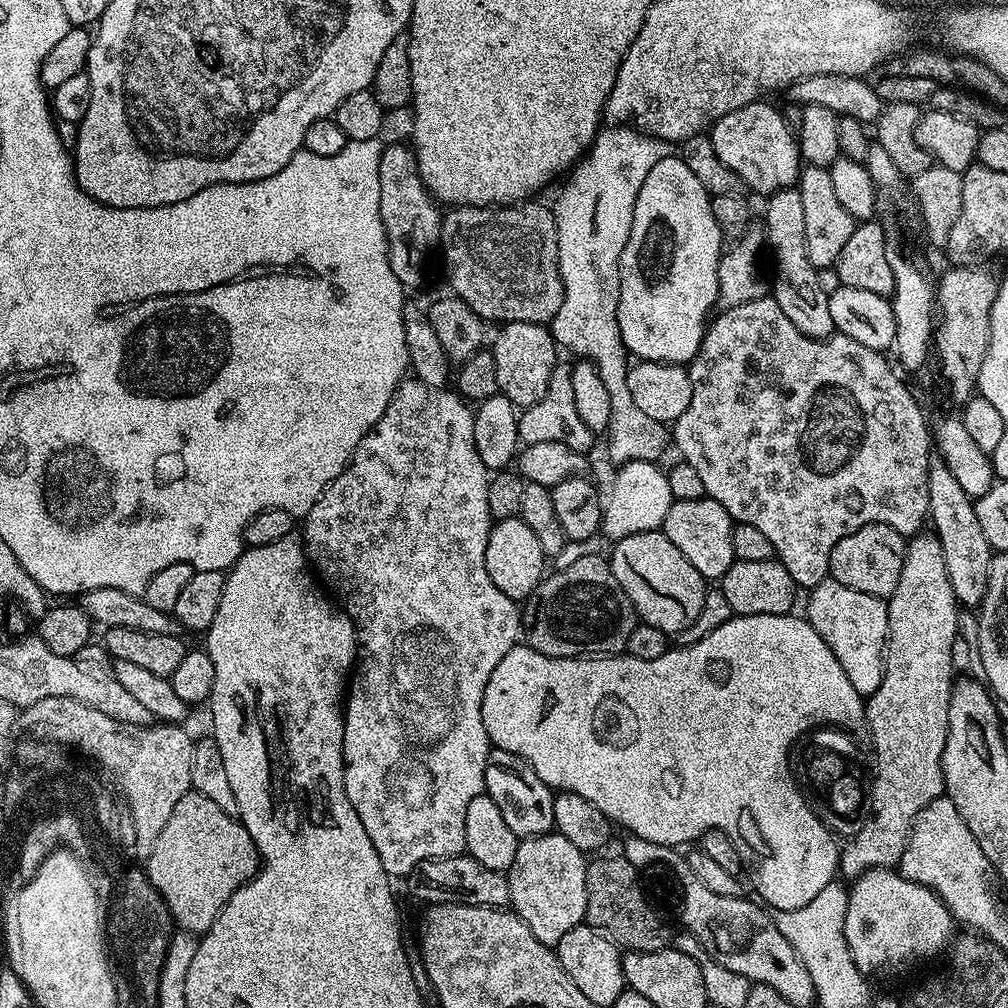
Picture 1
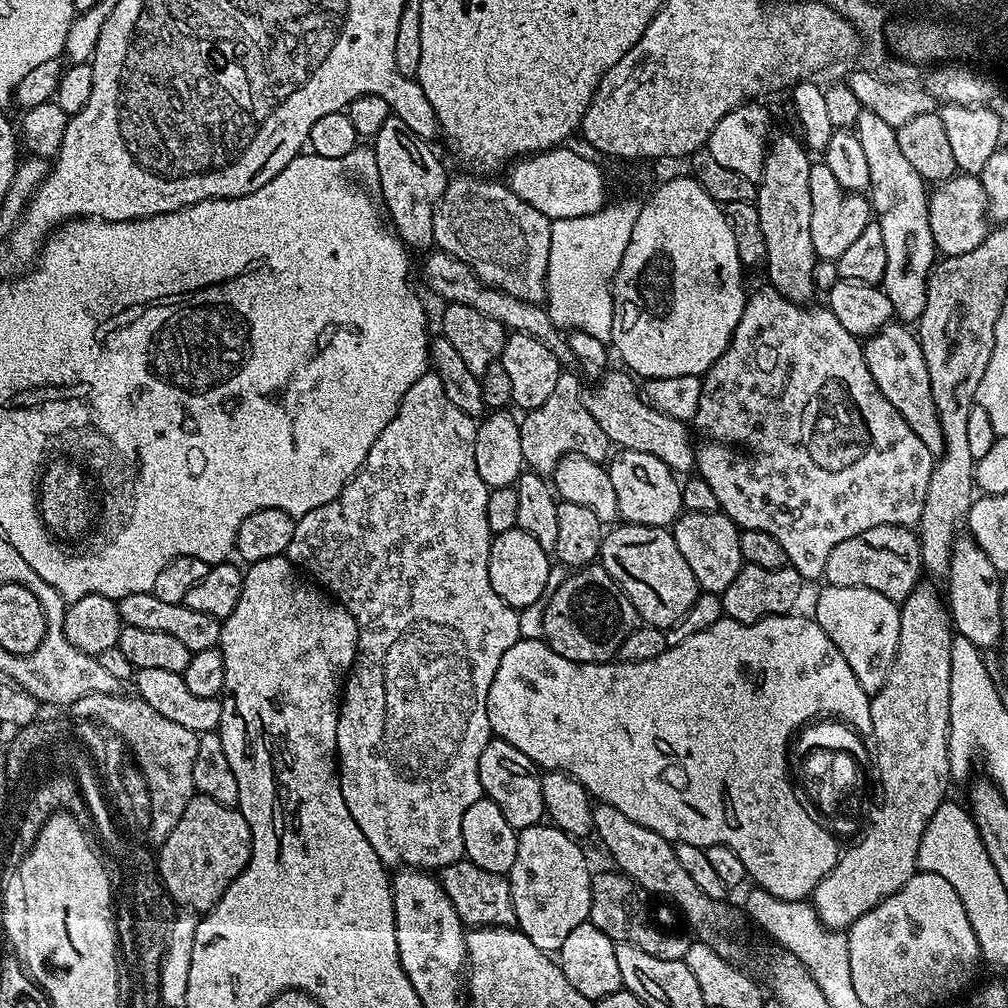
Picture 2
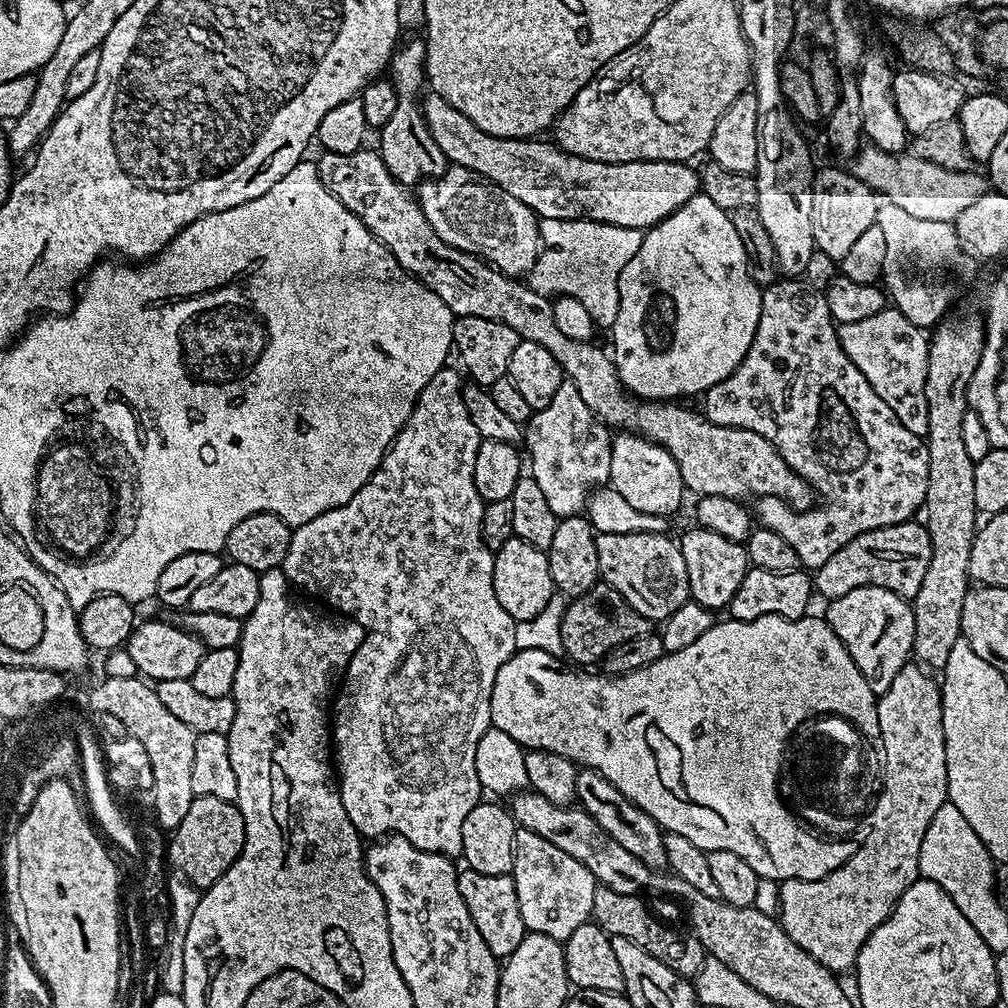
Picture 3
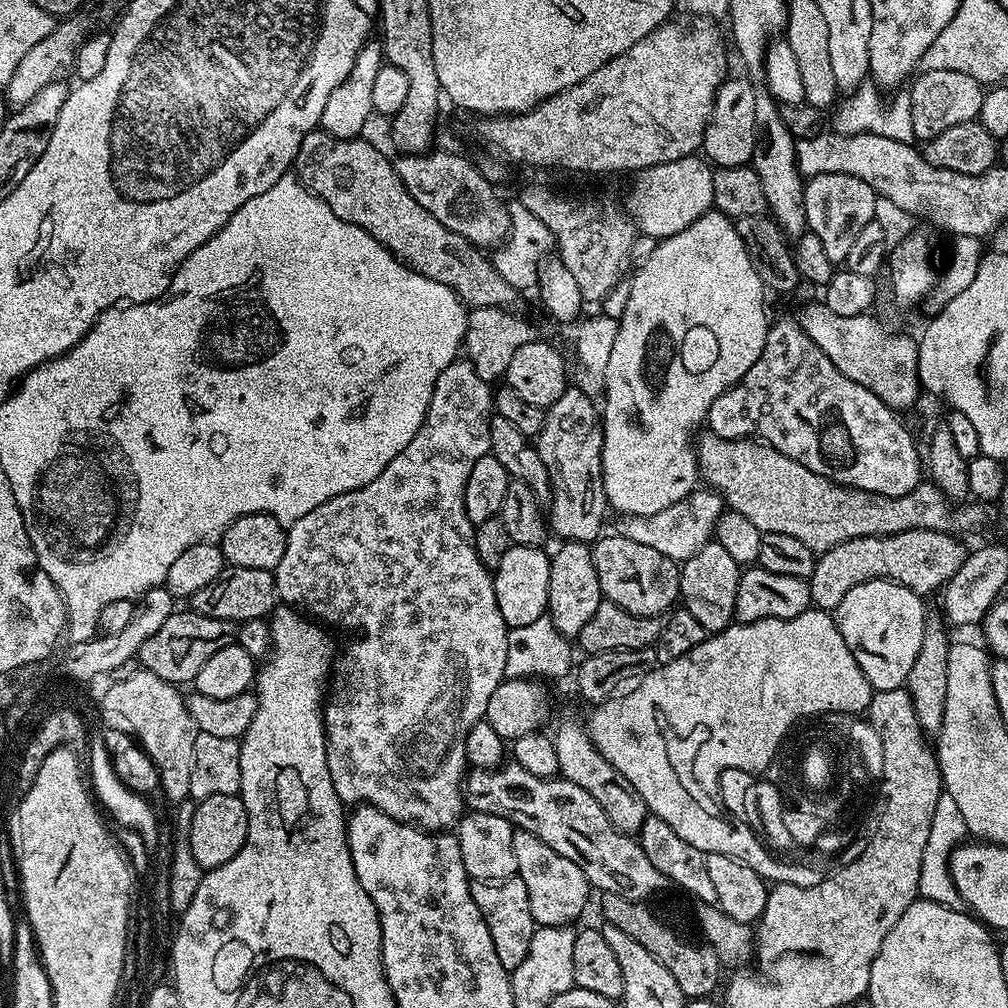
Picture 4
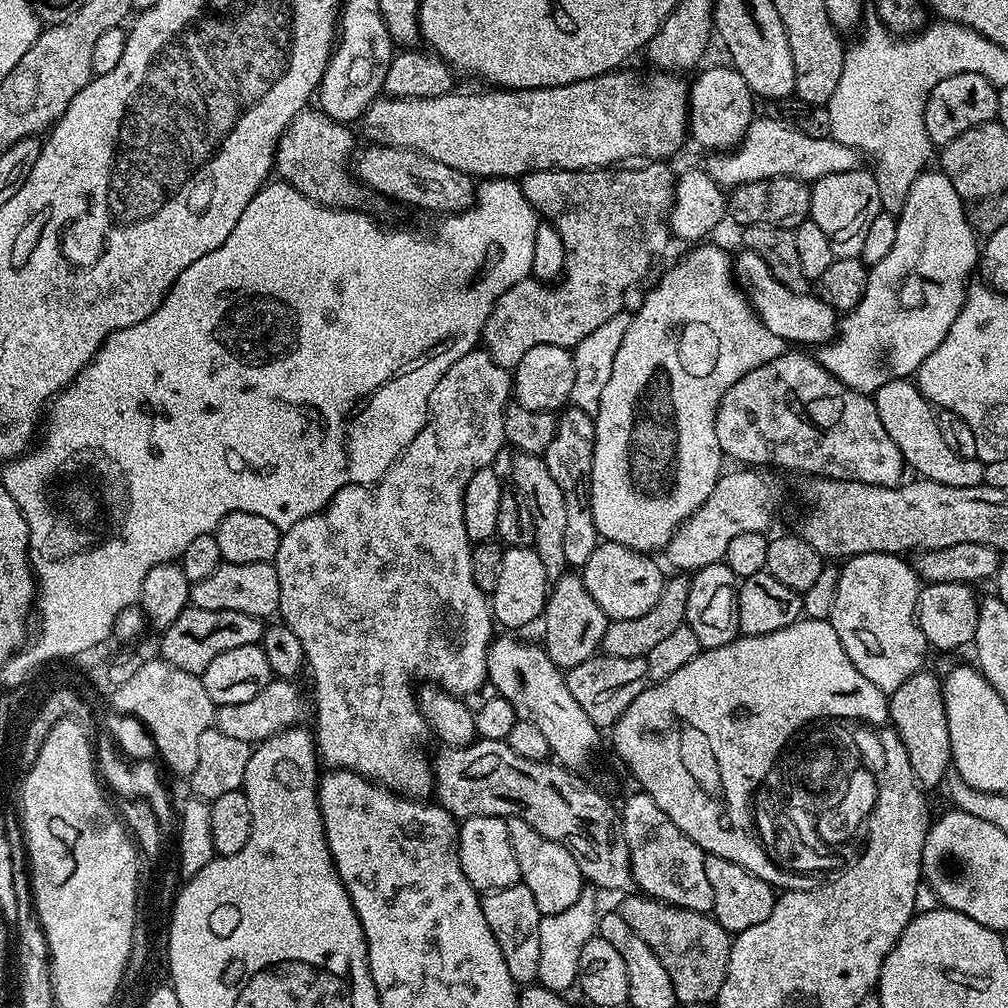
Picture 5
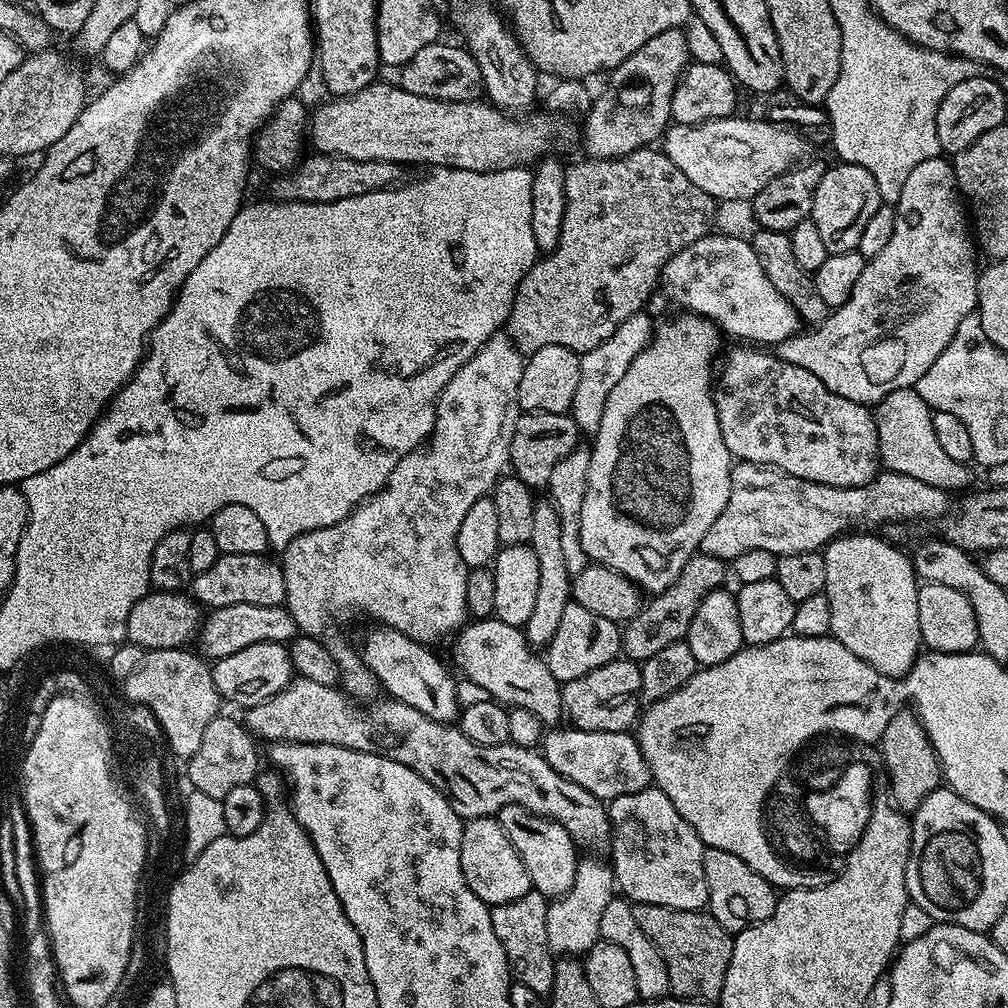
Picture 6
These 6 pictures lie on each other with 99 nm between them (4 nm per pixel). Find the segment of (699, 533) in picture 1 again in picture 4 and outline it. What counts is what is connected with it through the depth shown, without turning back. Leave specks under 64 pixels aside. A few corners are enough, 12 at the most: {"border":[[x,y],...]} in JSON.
{"border":[[715,542],[680,564],[705,633],[733,623],[741,571]]}

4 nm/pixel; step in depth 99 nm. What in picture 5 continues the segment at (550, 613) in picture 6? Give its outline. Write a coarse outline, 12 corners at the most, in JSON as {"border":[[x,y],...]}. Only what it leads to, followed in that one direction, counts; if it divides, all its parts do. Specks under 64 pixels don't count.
{"border":[[516,452],[511,487],[530,506],[550,578],[569,567],[566,498],[543,455]]}

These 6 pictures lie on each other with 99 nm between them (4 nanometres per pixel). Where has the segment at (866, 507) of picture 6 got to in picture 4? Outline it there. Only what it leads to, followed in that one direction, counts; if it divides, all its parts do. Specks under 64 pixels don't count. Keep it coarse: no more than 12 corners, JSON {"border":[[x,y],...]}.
{"border":[[693,490],[666,510],[624,516],[615,531],[683,562],[713,539],[726,511]]}

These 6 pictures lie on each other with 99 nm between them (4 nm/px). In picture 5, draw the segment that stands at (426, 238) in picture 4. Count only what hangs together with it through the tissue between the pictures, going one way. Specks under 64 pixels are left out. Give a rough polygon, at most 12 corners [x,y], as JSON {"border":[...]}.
{"border":[[305,108],[275,175],[325,208],[363,209],[349,125]]}

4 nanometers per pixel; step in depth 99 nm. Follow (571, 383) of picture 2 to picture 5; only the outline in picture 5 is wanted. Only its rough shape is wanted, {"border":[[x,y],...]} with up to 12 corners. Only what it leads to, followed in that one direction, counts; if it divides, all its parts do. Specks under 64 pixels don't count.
{"border":[[568,406],[542,454],[564,491],[566,562],[583,569],[601,538],[589,493],[596,422]]}

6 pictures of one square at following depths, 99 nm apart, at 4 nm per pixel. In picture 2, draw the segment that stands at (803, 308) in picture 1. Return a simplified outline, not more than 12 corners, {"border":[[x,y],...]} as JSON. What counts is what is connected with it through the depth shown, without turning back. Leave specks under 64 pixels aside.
{"border":[[771,137],[754,203],[767,283],[817,295],[809,149]]}

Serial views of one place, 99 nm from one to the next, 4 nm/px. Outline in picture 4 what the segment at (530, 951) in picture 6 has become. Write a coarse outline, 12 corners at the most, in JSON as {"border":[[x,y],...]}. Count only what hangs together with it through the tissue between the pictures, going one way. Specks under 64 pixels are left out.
{"border":[[518,875],[472,880],[470,894],[509,974],[537,930]]}

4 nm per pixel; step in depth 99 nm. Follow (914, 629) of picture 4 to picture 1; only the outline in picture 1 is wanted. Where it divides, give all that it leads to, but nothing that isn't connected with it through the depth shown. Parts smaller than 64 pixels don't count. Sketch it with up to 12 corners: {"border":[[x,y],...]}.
{"border":[[842,582],[808,596],[806,619],[858,694],[884,677],[888,605]]}

